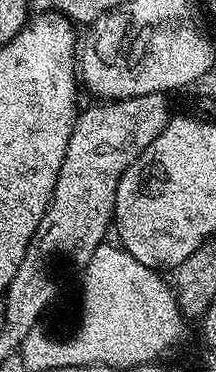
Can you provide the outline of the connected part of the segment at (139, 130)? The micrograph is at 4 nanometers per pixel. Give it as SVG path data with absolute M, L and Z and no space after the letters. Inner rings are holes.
M149 93L139 97L126 97L122 101L107 100L105 103L94 103L91 109L83 108L74 120L72 135L68 139L68 151L64 155L64 163L60 163L60 175L56 179L56 187L52 191L50 206L44 211L42 225L36 227L30 241L42 241L42 257L46 257L49 265L58 261L61 253L71 253L84 267L96 251L98 245L107 240L106 232L111 232L114 220L114 204L116 203L116 187L124 175L124 171L136 158L164 131L172 116L172 110L165 93Z

